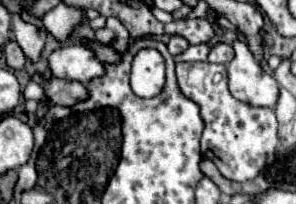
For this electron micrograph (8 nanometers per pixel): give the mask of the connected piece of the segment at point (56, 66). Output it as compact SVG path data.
M63 45L55 49L49 57L49 69L53 77L73 79L81 83L89 83L91 79L105 75L103 63L89 47L83 45Z

